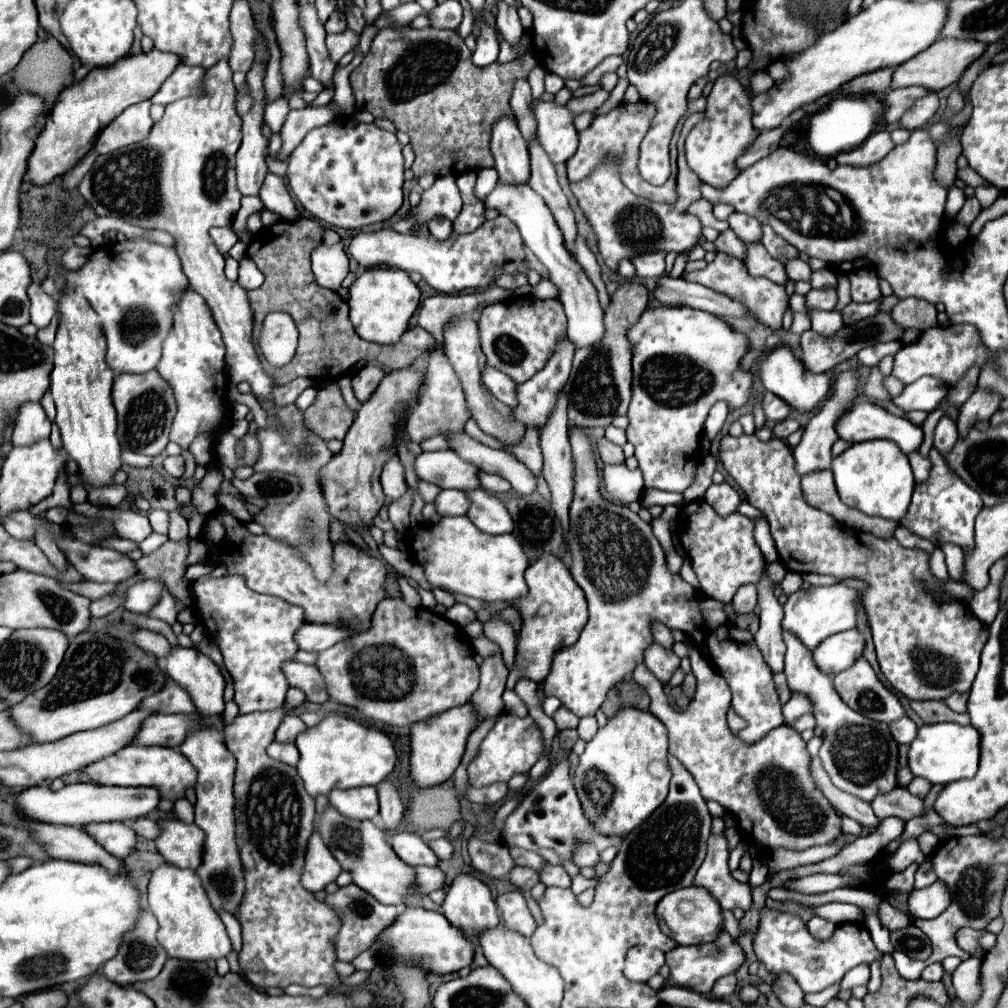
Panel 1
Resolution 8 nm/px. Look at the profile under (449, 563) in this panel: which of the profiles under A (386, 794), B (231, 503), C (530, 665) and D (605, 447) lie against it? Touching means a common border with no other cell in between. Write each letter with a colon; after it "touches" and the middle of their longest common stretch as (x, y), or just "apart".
A: apart
B: apart
C: touches (526, 584)
D: apart

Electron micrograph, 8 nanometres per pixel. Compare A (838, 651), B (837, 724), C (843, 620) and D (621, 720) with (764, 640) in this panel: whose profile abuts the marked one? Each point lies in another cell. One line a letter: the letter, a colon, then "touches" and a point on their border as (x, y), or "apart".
A: apart
B: touches (784, 652)
C: touches (782, 616)
D: apart

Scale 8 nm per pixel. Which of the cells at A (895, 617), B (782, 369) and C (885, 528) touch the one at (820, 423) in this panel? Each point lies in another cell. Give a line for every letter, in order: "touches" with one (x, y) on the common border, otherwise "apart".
A: touches (795, 464)
B: touches (826, 398)
C: touches (815, 471)

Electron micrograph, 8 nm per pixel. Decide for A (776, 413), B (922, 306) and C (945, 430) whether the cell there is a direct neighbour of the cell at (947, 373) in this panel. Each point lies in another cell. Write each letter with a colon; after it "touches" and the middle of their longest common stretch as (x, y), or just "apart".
A: apart
B: touches (929, 327)
C: apart

